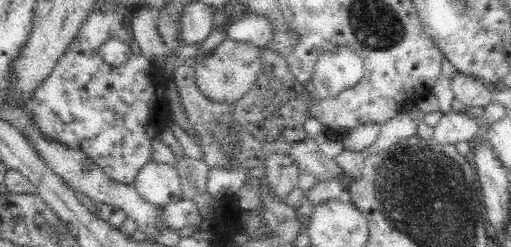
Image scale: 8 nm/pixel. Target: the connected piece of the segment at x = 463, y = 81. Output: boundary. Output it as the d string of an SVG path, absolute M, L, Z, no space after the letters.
M461 73L455 74L450 82L455 98L467 108L485 108L492 102L493 87L488 83Z

